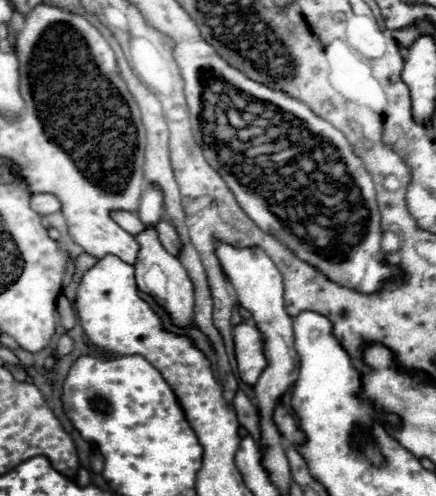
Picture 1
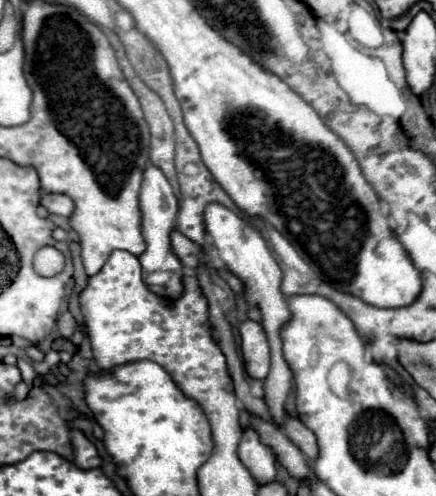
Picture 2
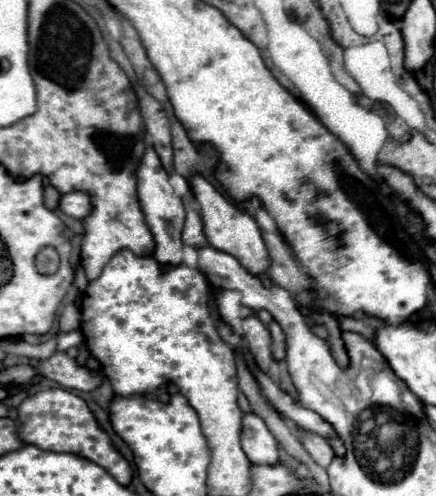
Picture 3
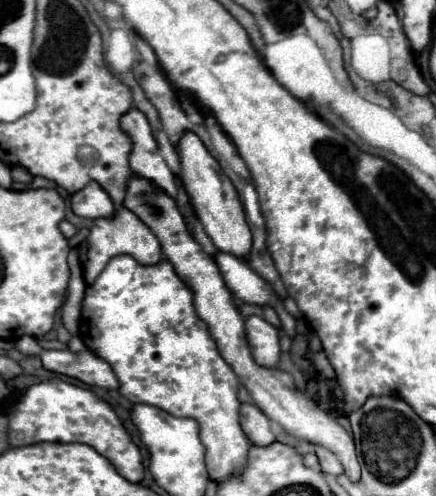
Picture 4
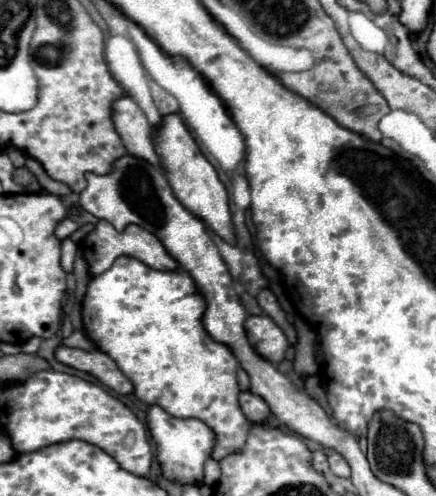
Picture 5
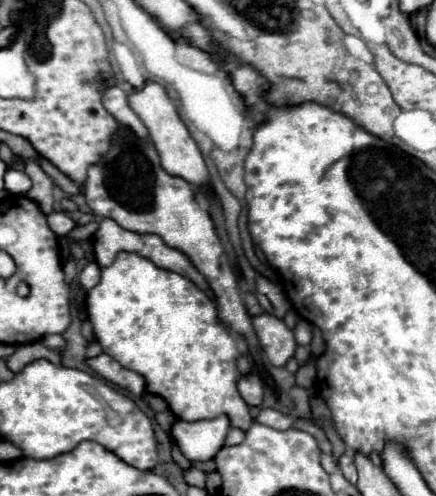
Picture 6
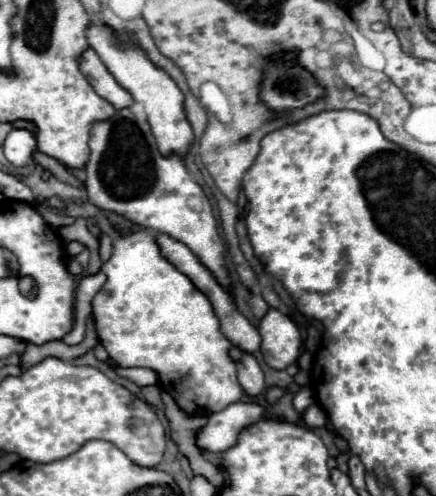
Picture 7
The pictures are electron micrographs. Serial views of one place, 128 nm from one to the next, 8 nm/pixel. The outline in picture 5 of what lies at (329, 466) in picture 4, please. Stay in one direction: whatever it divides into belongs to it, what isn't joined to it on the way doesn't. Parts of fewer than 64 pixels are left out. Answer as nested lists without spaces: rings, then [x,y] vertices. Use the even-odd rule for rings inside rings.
[[[330,452],[328,454],[328,464],[330,464],[330,472],[332,474],[342,476],[342,478],[348,478],[350,476],[350,466],[346,464],[346,460],[338,452]]]

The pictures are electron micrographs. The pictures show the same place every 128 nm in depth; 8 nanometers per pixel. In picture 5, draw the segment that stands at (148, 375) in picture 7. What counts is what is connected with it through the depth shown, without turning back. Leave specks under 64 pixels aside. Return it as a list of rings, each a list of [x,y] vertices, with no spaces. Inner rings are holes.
[[[60,346],[60,348],[56,348],[54,356],[58,362],[94,376],[96,380],[100,380],[104,386],[108,386],[110,390],[114,390],[118,394],[130,394],[132,392],[130,380],[118,370],[116,362],[100,350],[88,352],[88,350]]]

